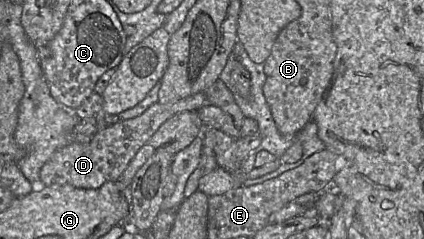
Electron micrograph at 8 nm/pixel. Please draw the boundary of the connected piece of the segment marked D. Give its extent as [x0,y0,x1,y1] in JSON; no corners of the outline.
[33,92,210,191]

